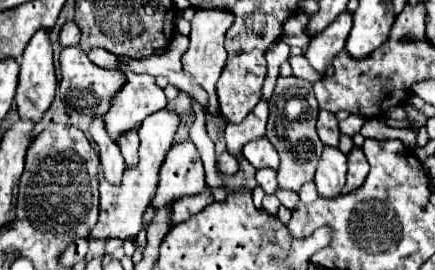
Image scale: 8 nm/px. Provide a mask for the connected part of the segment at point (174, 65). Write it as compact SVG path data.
M176 35L174 41L170 43L170 47L166 49L166 53L162 55L152 55L148 59L136 61L130 57L118 57L116 61L120 63L118 69L122 73L134 71L134 73L148 73L152 77L166 77L174 87L190 93L192 97L196 97L200 101L200 105L204 105L204 101L208 101L208 97L204 97L204 89L200 89L200 85L192 83L192 77L188 77L188 73L184 73L180 57L184 55L184 51L188 49L188 39L184 35Z

